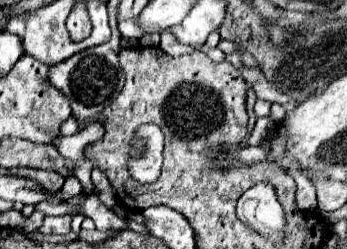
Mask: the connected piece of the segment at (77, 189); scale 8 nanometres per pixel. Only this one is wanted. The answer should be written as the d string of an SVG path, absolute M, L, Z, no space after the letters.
M69 177L63 183L63 187L59 189L59 193L55 193L55 197L59 197L61 201L69 201L69 199L73 199L77 195L83 195L83 187L81 187L81 183L79 183L77 177Z

